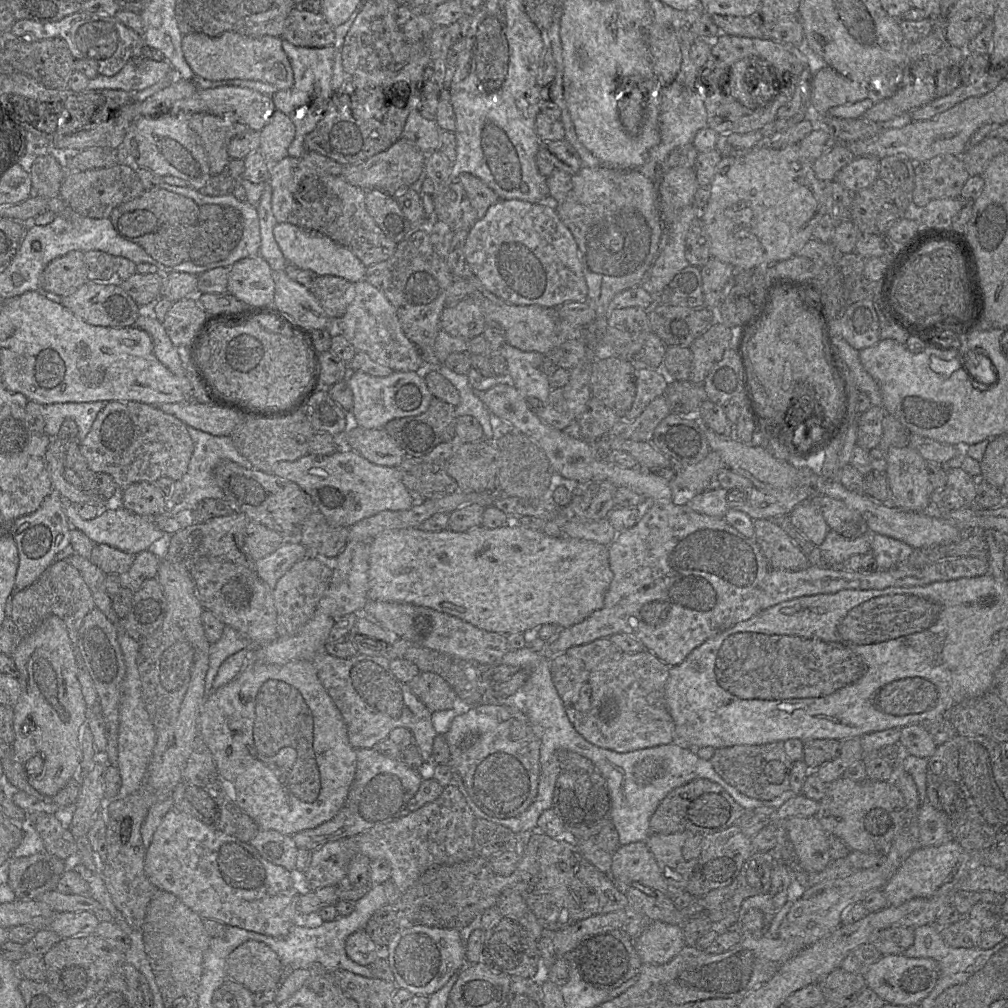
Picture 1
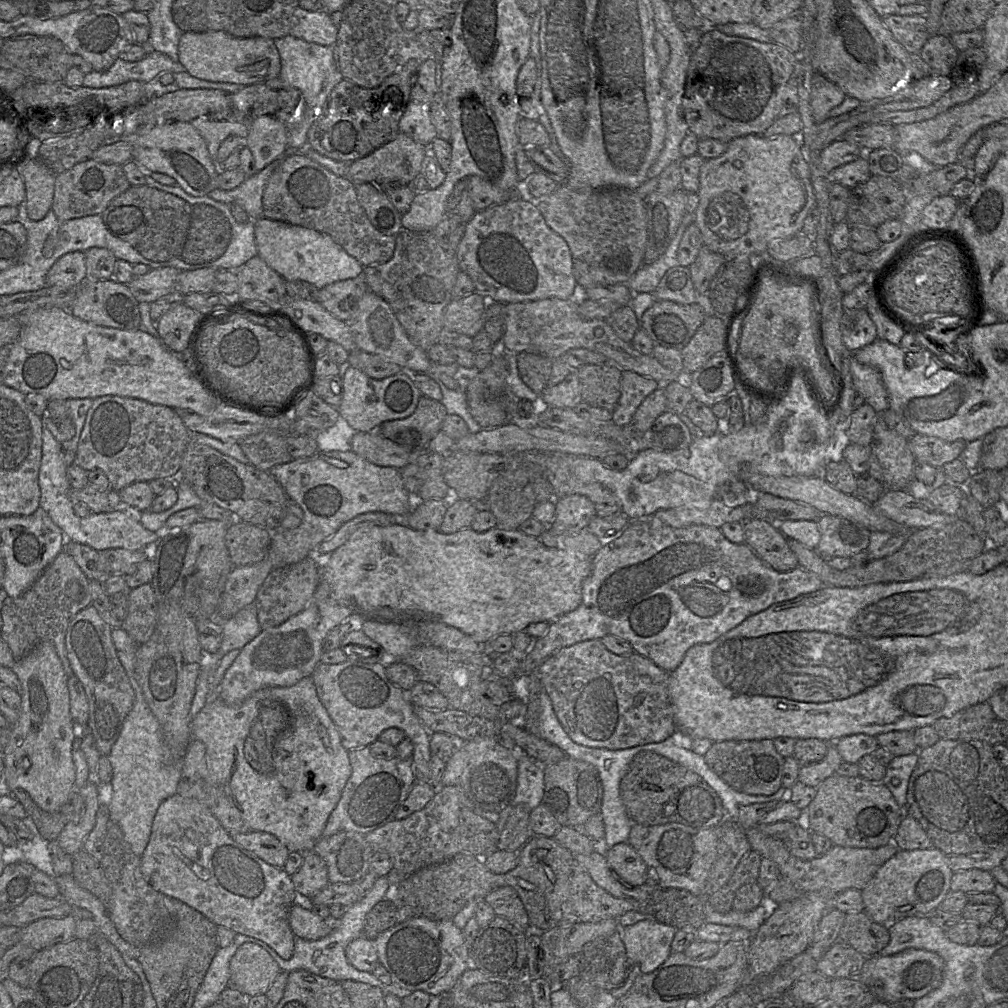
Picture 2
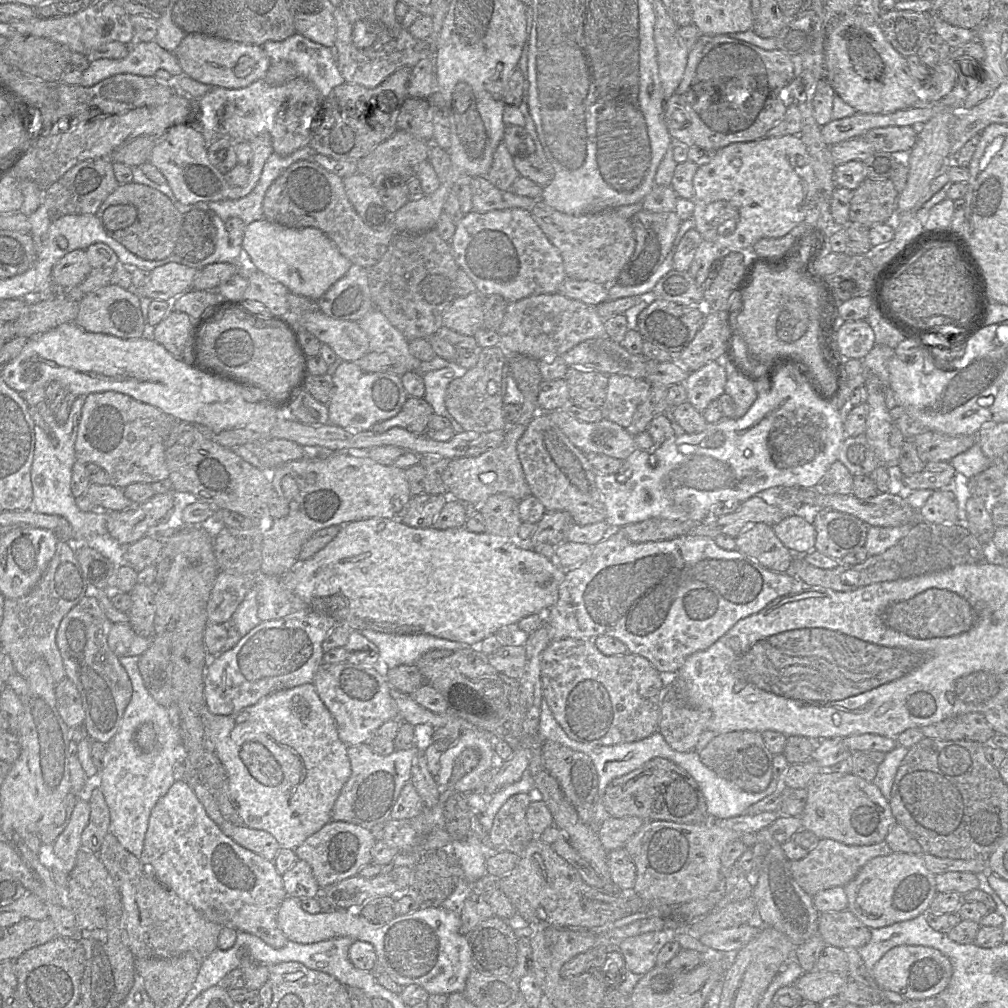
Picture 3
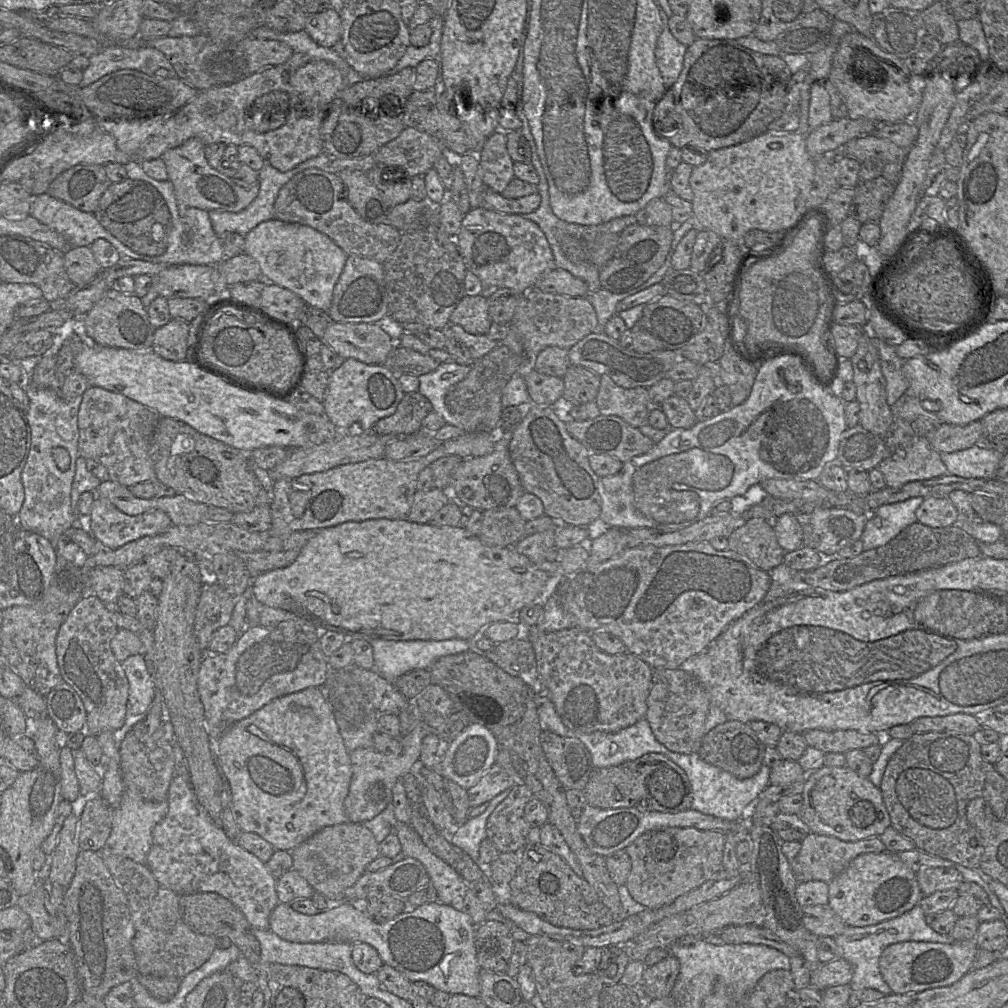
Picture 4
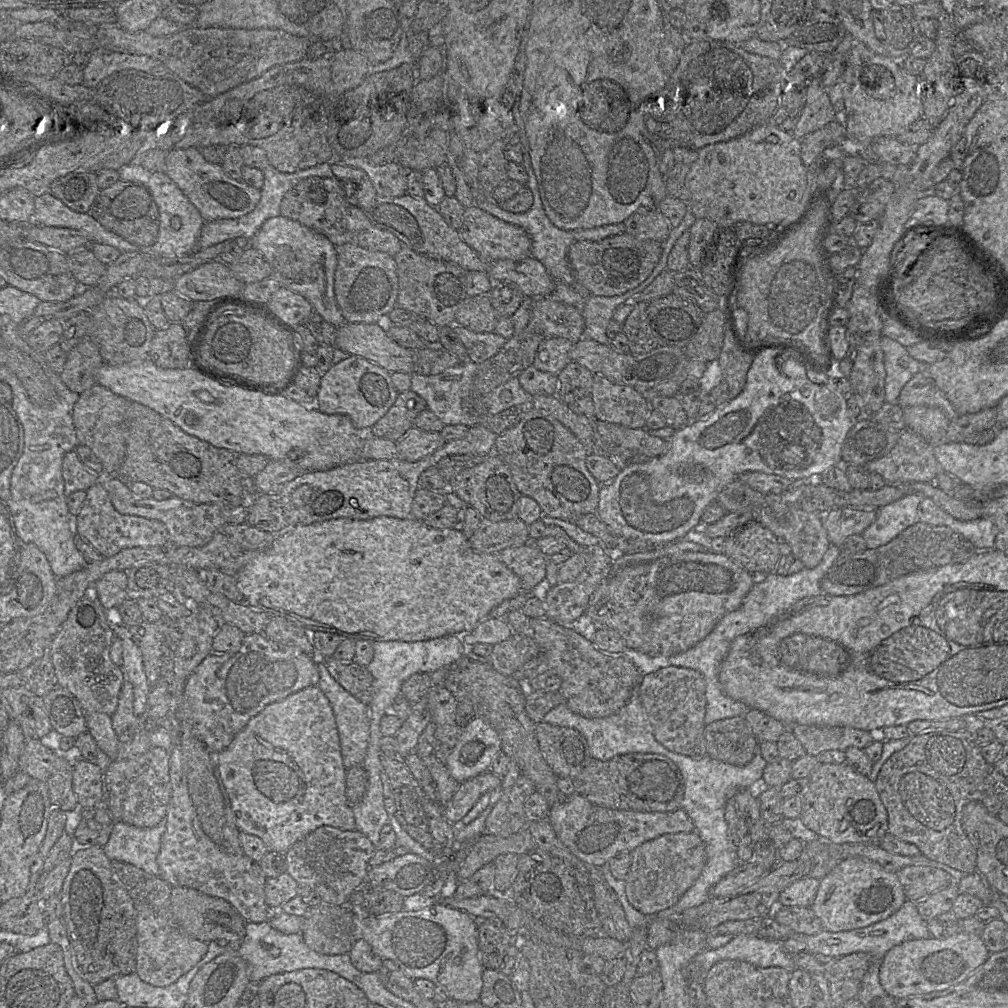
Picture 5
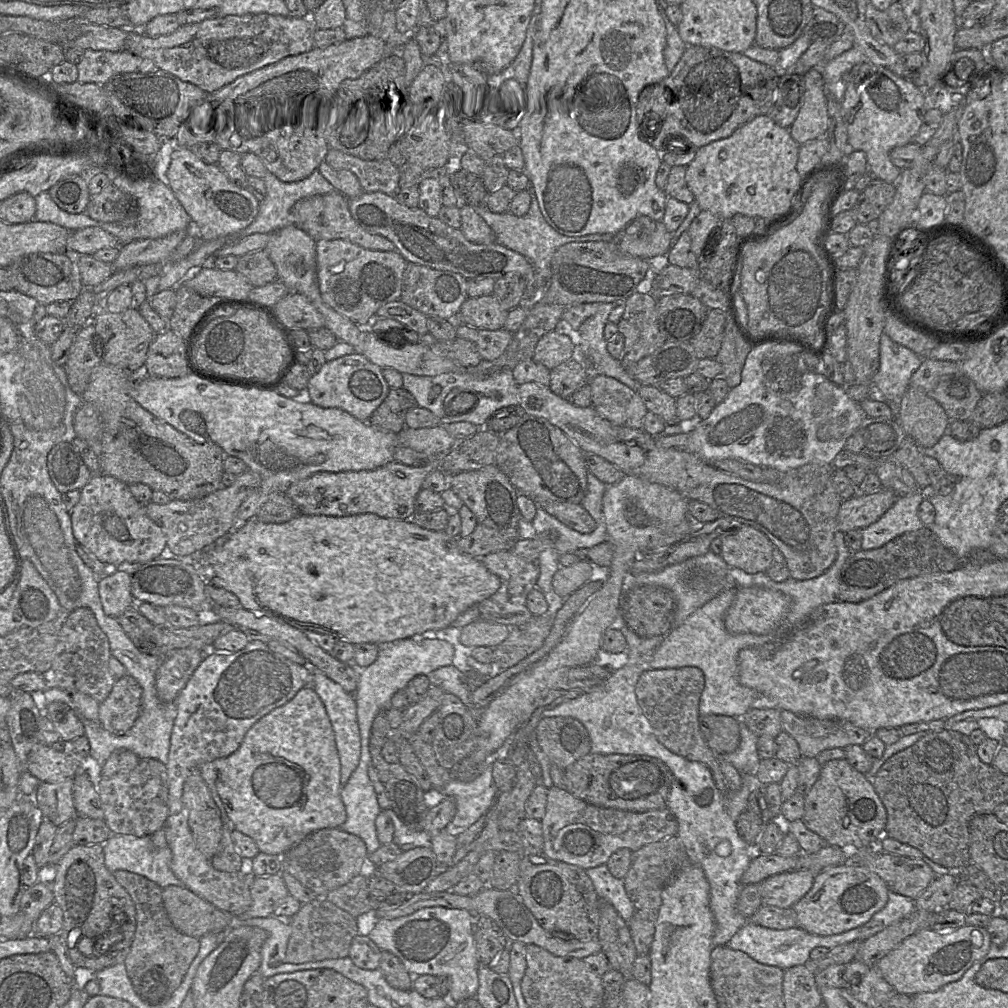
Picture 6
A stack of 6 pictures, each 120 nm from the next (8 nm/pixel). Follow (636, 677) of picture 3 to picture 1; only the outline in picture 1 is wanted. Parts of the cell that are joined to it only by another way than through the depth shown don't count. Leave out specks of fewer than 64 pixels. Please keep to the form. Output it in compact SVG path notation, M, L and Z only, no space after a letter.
M609 638L574 646L551 660L551 677L563 702L567 716L575 730L588 742L618 753L667 745L676 740L675 724L667 709L665 685L669 669L653 653L643 650L627 653Z

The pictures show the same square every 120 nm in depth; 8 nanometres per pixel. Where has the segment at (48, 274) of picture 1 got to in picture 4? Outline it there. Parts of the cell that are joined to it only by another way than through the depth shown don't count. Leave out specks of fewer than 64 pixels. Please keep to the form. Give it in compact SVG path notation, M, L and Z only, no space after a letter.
M88 246L69 247L63 252L67 275L74 286L92 281L102 268Z

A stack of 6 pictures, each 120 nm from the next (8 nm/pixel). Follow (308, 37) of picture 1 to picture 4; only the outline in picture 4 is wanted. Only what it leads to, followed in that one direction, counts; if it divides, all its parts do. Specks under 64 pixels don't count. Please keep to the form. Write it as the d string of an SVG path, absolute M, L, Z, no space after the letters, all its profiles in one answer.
M331 7L308 14L304 30L317 44L332 48L342 37L340 14Z

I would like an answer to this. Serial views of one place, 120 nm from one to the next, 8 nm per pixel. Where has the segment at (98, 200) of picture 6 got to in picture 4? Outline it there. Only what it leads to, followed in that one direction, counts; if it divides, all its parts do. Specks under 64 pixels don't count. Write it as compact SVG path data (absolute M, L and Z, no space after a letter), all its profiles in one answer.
M126 178L110 184L93 214L107 232L136 253L159 256L168 247L172 226L170 211L161 194L145 181Z

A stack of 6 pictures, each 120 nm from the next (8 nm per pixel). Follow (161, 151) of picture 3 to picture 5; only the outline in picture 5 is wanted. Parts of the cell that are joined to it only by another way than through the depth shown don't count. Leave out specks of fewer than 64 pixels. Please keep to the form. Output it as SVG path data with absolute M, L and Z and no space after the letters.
M196 147L167 152L165 164L165 174L196 207L204 222L242 217L253 211L260 201L259 189L245 184L242 180L231 179L220 164L208 163Z

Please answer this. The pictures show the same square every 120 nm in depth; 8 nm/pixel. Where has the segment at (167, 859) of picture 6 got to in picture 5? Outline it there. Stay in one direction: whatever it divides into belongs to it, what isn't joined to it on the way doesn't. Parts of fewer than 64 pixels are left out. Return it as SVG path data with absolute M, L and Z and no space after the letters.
M166 817L151 828L139 828L114 821L110 838L103 846L104 853L110 861L129 863L159 877L157 856L165 829Z

